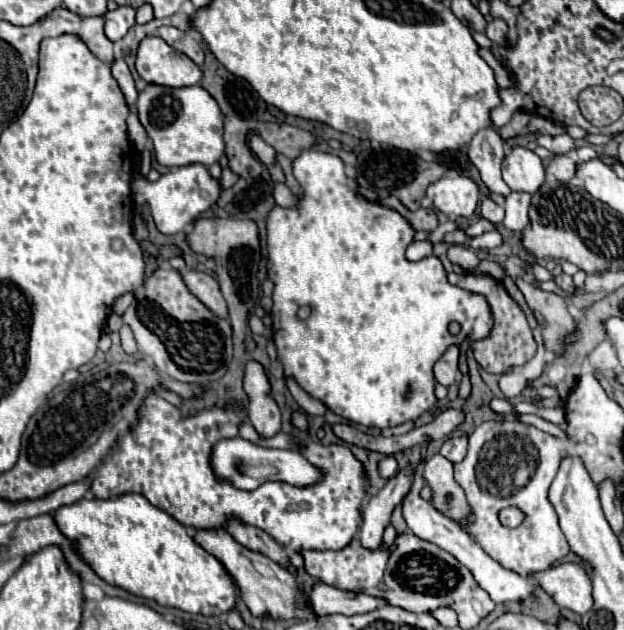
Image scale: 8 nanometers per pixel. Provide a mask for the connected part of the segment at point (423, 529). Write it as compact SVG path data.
M418 475L414 487L412 487L412 489L408 491L408 495L402 499L402 517L404 517L408 529L410 529L414 535L418 535L420 539L426 539L426 541L430 541L430 543L436 543L436 545L442 547L444 551L452 553L462 565L466 565L466 567L472 571L472 575L474 575L474 579L478 581L478 585L480 585L484 591L488 591L488 595L490 595L490 599L492 599L494 603L522 601L522 599L526 599L528 595L532 595L532 583L530 583L528 579L520 577L520 575L514 573L514 571L504 569L500 563L496 563L492 557L488 557L488 555L484 553L484 549L480 549L480 545L476 545L468 533L464 533L452 519L448 519L448 517L444 517L442 513L438 513L428 501L424 501L424 499L420 497L420 489L422 489L422 487L424 487L424 485L422 485L422 479L420 479L420 475Z

